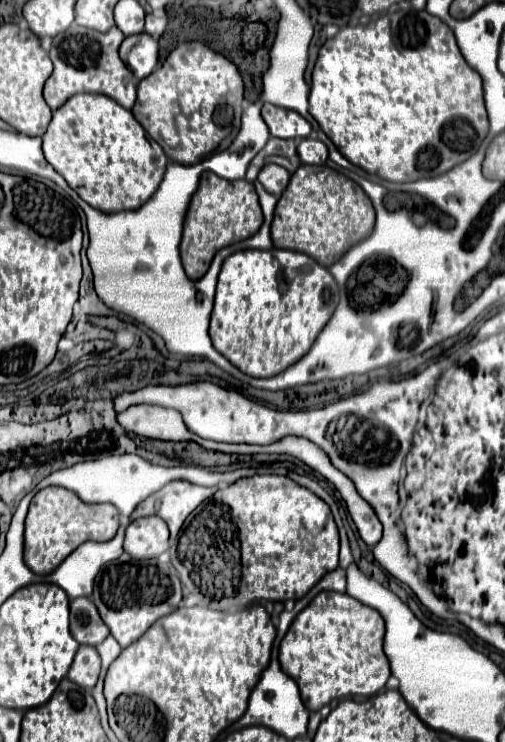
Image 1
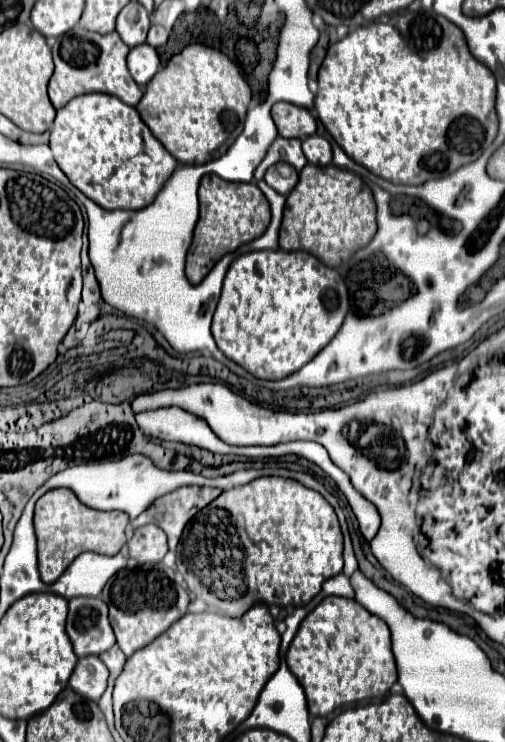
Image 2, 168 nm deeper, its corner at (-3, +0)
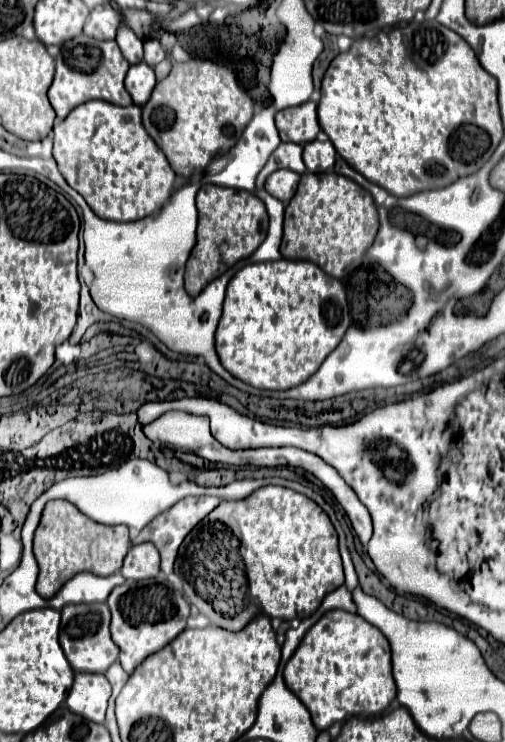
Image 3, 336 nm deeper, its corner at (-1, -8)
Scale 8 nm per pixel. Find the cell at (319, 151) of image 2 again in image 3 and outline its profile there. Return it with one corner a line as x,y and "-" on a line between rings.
310,141
304,145
304,163
310,173
322,173
334,167
336,149
330,141

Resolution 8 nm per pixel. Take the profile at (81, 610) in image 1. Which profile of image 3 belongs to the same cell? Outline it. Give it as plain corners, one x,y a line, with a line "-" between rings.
106,603
66,605
60,623
60,647
74,671
106,673
118,657
118,645
110,639
110,609

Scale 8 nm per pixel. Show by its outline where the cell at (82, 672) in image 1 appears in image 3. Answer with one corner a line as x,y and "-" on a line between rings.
74,675
74,685
66,697
66,707
94,723
104,723
110,699
110,683
104,675

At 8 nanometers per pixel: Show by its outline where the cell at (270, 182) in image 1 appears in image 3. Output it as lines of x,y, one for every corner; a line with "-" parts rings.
278,169
274,171
268,181
266,181
266,191
270,195
274,195
276,199
280,199
282,203
288,203
294,193
296,193
296,187
298,187
298,181
300,181
300,175
290,171
290,169

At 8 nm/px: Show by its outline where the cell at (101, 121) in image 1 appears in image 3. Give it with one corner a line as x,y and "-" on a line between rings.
86,101
78,105
64,121
54,125
54,159
68,185
84,197
98,217
110,221
138,221
160,211
172,195
176,179
166,155
146,133
138,105
120,107
106,101

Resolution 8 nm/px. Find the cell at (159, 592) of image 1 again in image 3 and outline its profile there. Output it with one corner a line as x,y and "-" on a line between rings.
164,575
150,581
126,581
108,597
112,611
112,639
120,647
120,665
130,675
148,655
166,647
178,633
184,631
190,605

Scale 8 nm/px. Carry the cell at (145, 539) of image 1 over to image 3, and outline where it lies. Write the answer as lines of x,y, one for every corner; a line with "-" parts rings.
152,543
134,545
128,551
124,565
120,569
124,579
134,579
134,581
152,579
158,575
158,571
160,571
160,553
156,551
156,547
152,547

